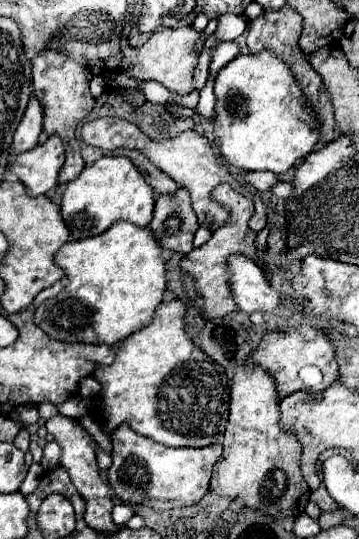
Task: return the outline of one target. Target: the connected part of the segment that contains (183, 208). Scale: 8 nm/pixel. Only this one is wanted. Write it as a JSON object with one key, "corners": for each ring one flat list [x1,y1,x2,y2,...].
{"corners":[[180,188,174,196,158,196,154,218,150,228,156,240,168,248,182,254,188,254,194,246,194,234,198,230,196,212,192,210,190,196,186,188]]}

